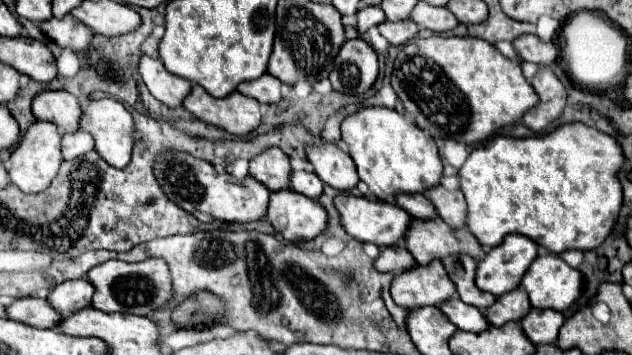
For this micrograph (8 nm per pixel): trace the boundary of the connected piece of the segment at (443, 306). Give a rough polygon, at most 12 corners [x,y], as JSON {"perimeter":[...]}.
{"perimeter":[[458,297],[440,303],[440,311],[462,331],[488,329],[482,311]]}

